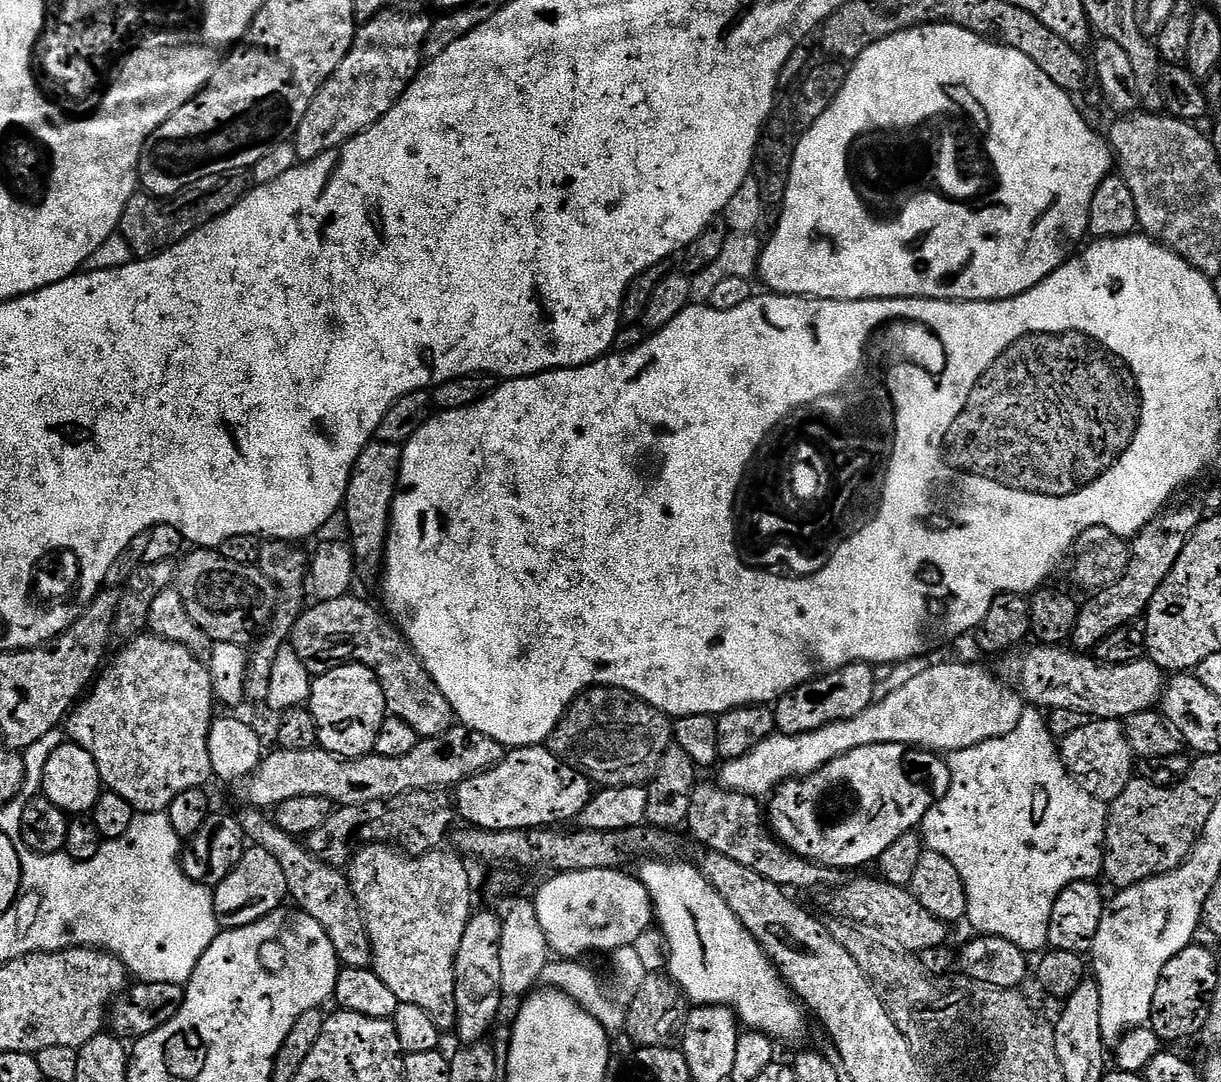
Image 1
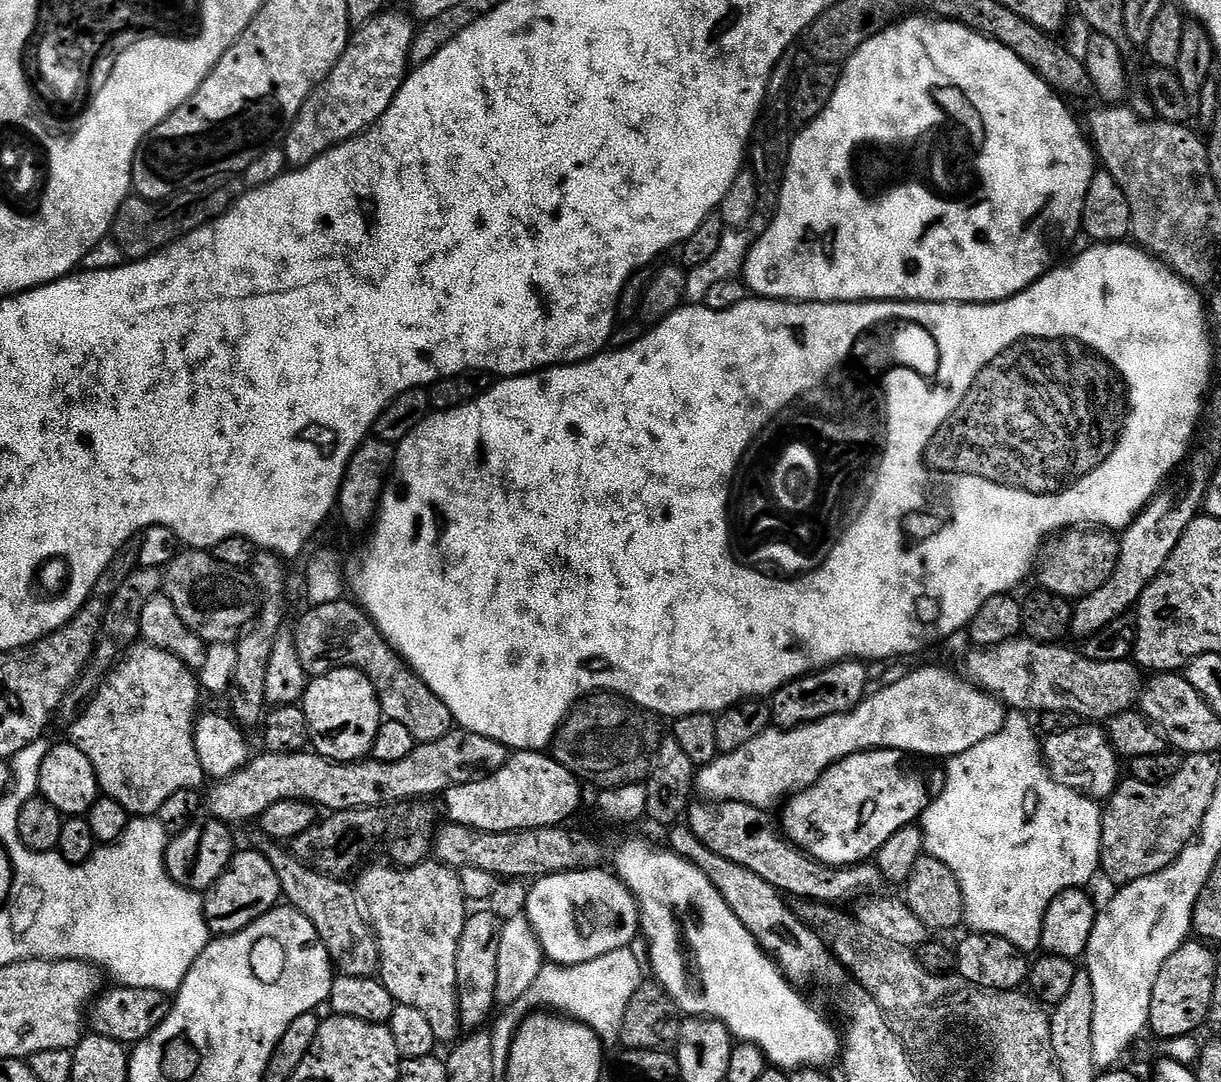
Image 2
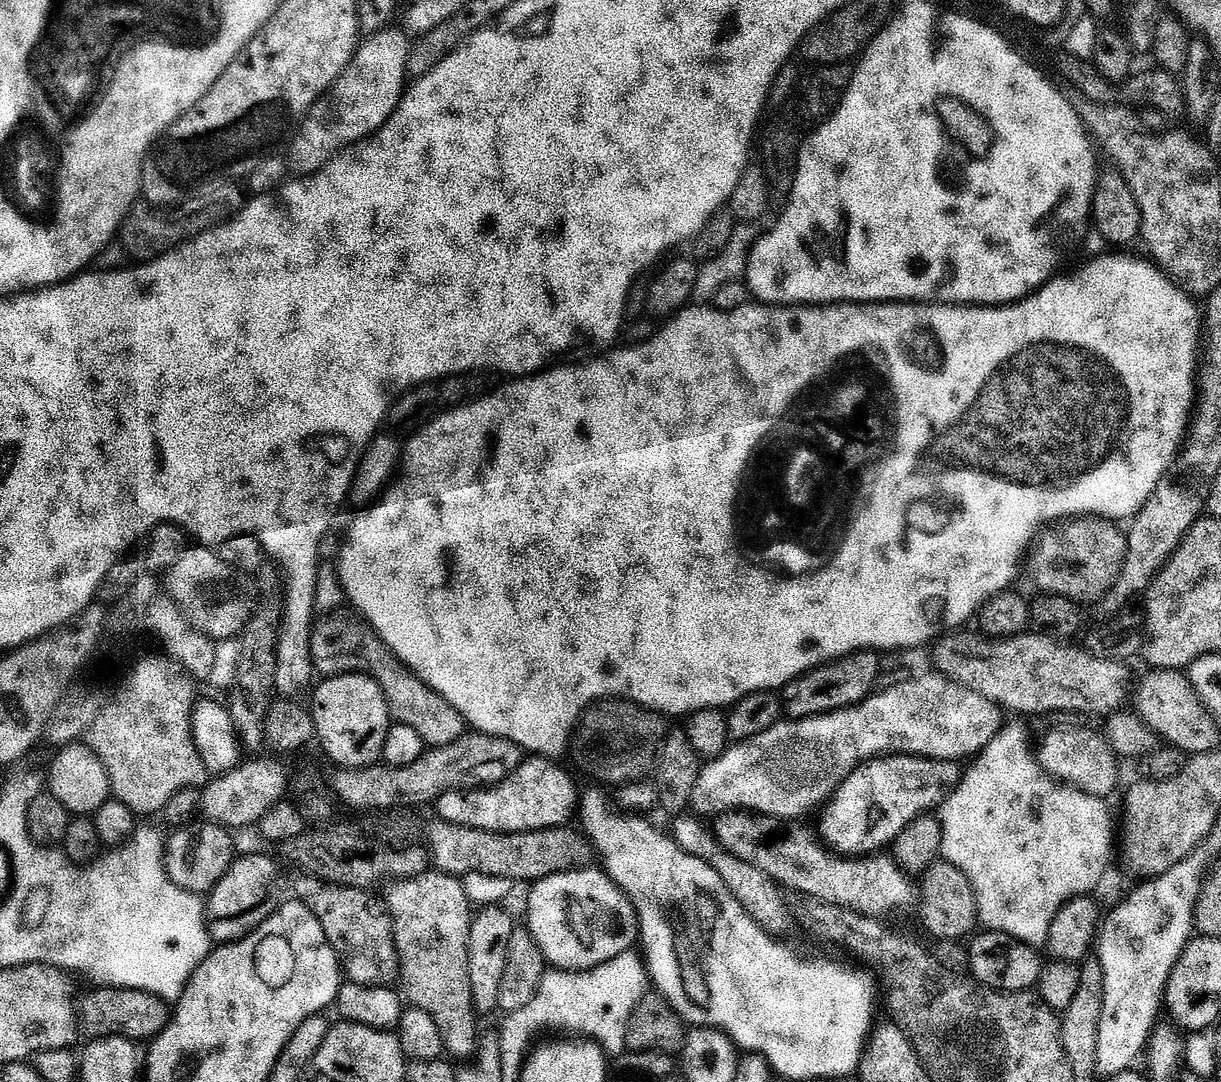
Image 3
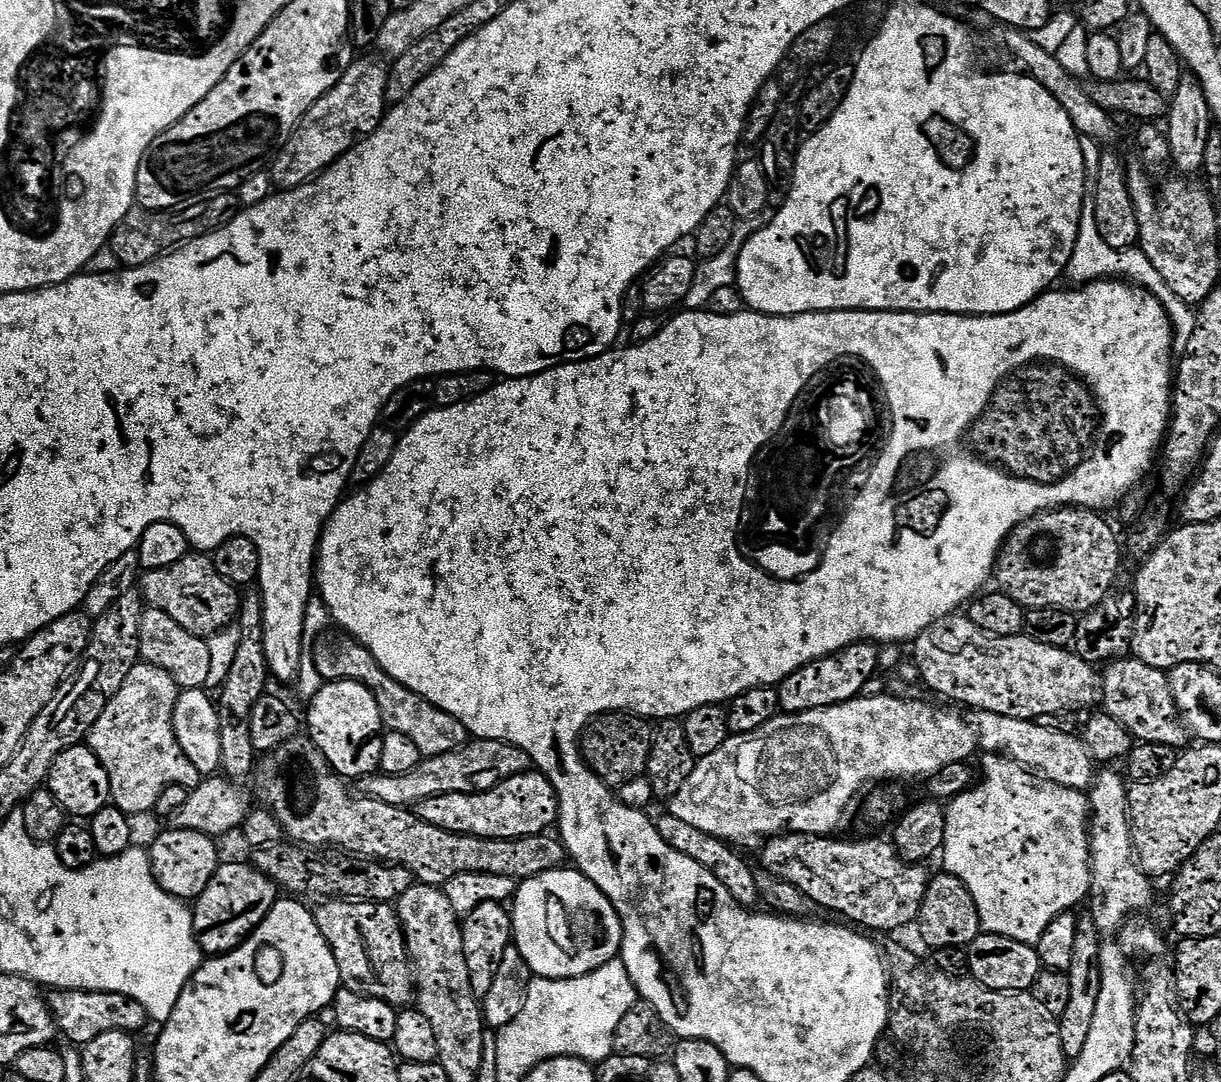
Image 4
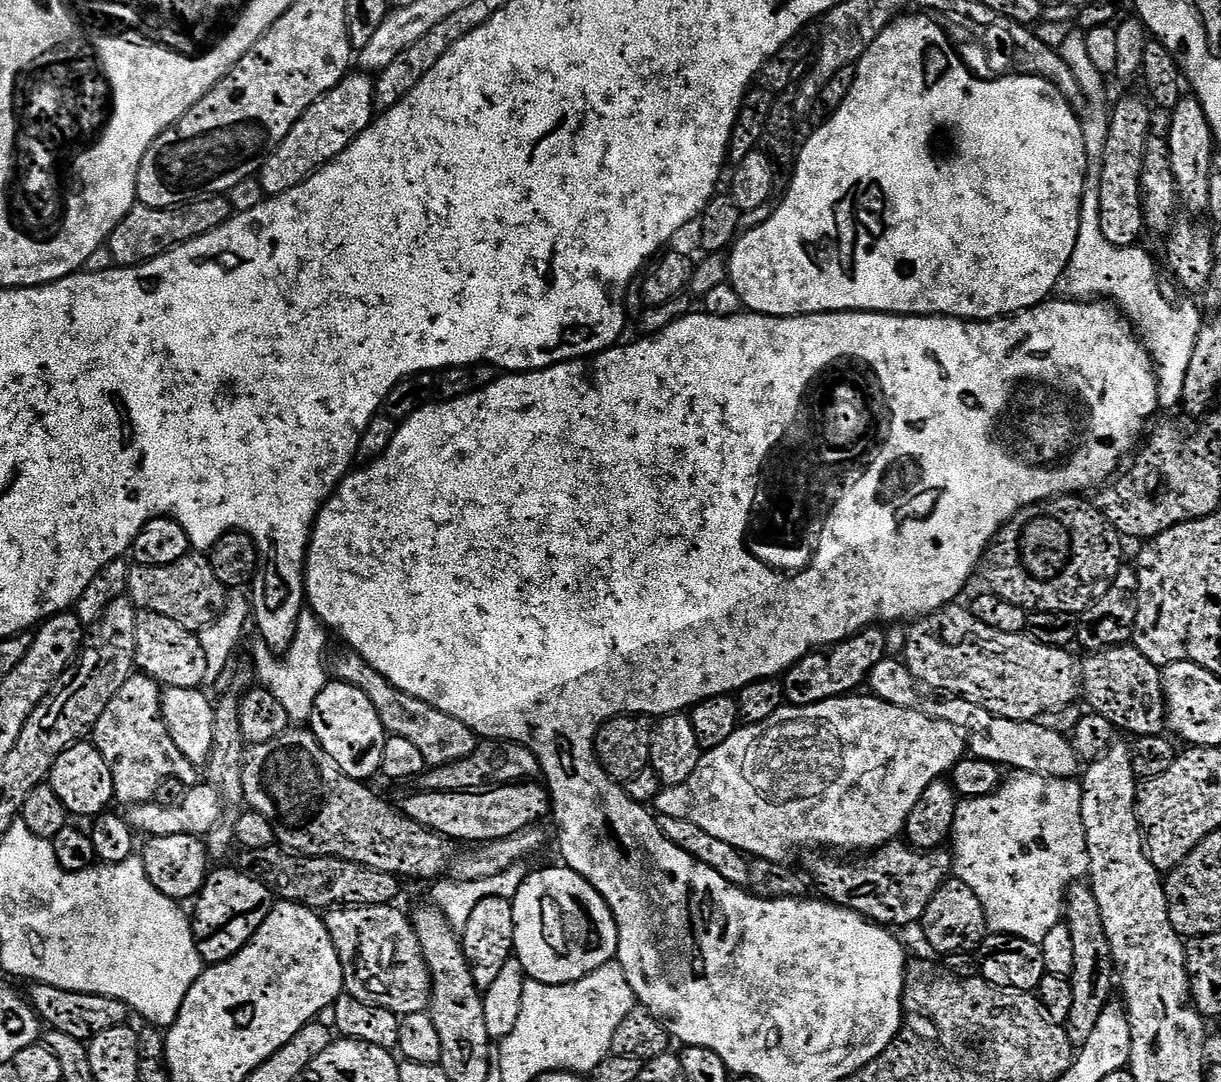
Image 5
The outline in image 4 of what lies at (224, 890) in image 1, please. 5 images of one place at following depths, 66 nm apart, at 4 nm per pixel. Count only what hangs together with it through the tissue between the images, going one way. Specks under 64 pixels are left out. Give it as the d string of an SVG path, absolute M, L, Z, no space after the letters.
M221 863L210 886L194 904L192 920L201 953L211 953L212 944L221 953L231 952L232 949L243 944L267 918L281 896L282 892L278 885L266 874L259 872L255 866L249 863L248 865Z

